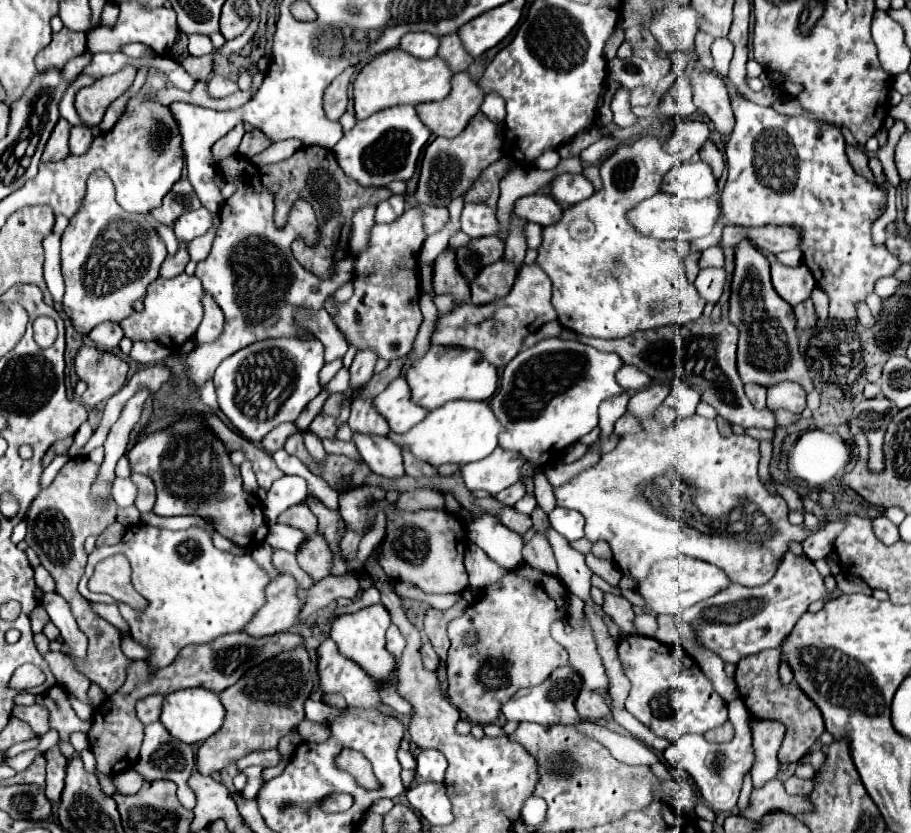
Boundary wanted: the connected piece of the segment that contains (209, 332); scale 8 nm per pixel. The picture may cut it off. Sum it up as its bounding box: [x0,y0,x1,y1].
[196,293,224,345]

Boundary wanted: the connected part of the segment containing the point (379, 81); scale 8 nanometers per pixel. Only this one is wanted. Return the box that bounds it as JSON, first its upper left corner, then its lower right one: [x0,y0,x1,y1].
[354,49,450,120]

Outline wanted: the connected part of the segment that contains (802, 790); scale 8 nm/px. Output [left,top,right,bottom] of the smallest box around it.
[784,775,816,795]

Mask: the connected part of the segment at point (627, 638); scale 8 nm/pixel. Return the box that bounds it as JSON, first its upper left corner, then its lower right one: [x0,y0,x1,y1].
[618,635,728,741]

